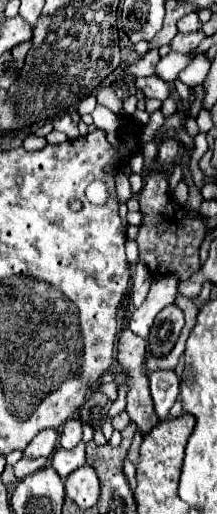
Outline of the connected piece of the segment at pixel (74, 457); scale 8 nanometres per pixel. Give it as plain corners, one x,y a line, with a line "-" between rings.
79,442
73,450
57,448
51,456
51,466
57,470
61,478
69,476
69,472
77,470
81,464
85,464
85,444

